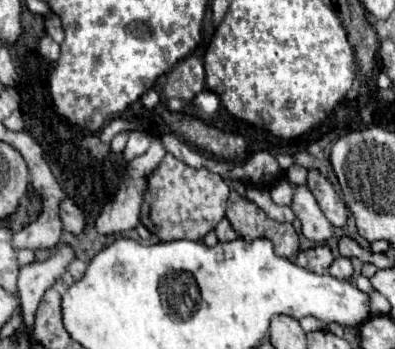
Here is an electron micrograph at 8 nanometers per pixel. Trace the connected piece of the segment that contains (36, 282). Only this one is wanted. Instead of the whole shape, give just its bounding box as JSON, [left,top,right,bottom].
[17,244,75,328]

